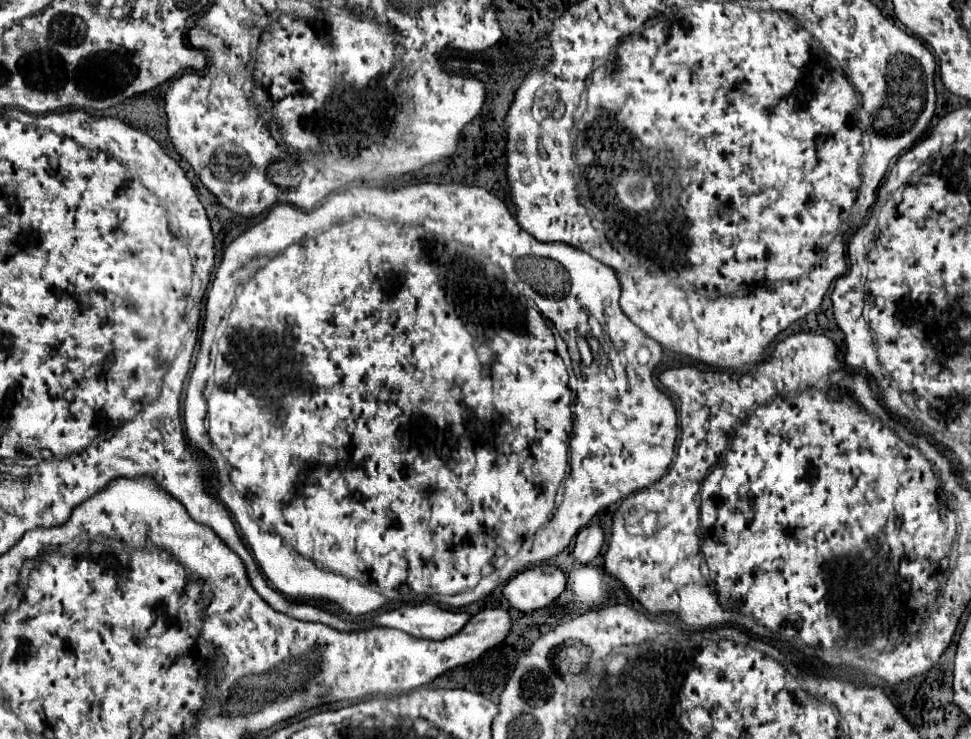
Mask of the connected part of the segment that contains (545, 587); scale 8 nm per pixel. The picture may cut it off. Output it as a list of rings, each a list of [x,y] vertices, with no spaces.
[[[547,566],[545,568],[529,568],[519,572],[515,578],[507,582],[503,588],[503,596],[507,602],[521,610],[537,610],[551,604],[565,590],[565,576],[561,570]]]

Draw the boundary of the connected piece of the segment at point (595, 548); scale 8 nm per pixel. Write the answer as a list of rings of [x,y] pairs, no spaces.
[[[599,524],[585,526],[577,534],[575,548],[573,548],[573,556],[577,558],[577,562],[587,564],[587,562],[591,562],[601,552],[603,542],[605,542],[605,534],[603,534],[603,528]]]

